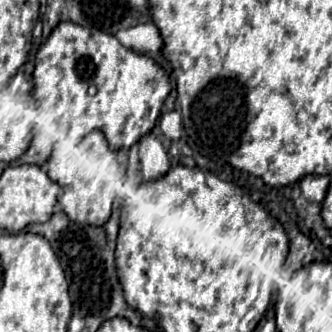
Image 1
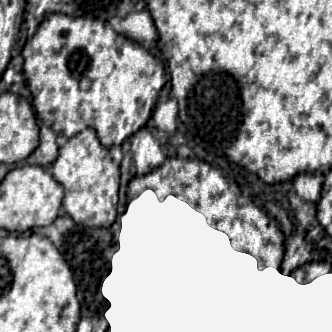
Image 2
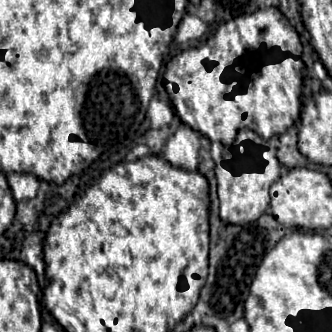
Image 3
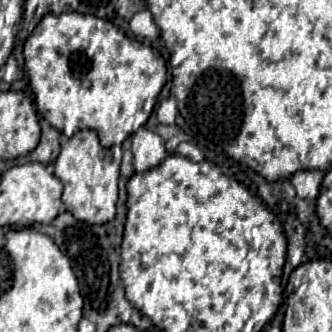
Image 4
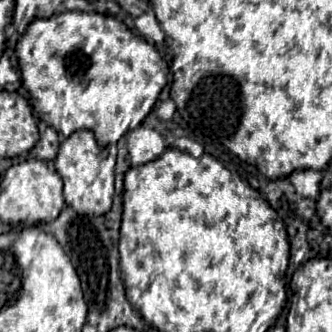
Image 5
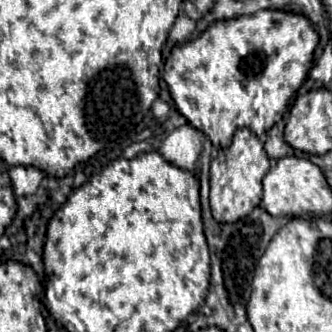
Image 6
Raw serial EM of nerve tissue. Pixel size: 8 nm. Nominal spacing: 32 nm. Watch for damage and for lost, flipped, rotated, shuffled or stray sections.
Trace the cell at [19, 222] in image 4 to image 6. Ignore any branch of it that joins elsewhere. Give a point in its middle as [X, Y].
[296, 186]

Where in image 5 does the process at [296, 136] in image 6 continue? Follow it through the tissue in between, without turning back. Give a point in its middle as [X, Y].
[8, 129]

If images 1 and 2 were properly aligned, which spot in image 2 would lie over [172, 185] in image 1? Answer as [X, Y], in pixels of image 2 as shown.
[165, 178]

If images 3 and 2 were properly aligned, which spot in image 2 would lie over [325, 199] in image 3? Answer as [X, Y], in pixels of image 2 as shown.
[5, 197]

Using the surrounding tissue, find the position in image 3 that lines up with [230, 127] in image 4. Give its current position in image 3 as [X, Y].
[94, 130]

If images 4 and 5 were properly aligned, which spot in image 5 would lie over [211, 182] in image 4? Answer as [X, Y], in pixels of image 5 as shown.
[212, 176]

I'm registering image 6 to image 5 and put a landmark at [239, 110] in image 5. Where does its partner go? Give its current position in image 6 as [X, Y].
[85, 111]

